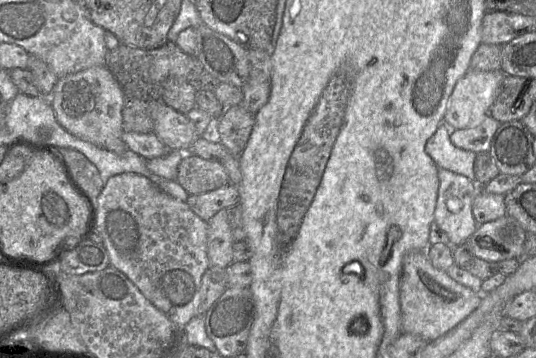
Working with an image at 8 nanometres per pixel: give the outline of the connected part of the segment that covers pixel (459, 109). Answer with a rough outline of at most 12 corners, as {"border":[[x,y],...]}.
{"border":[[470,69],[457,81],[443,120],[455,130],[489,113],[504,75]]}

